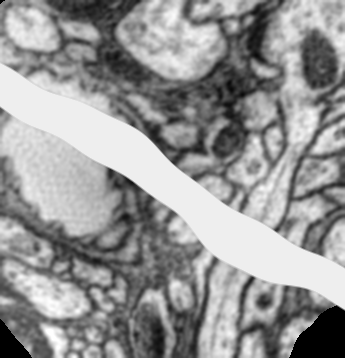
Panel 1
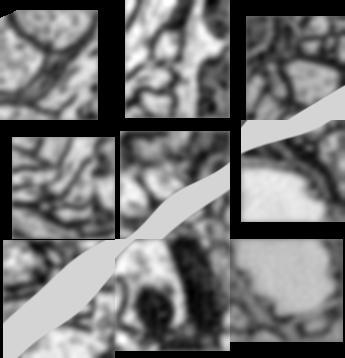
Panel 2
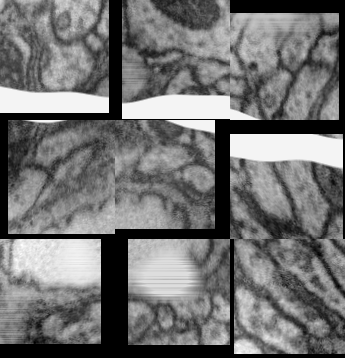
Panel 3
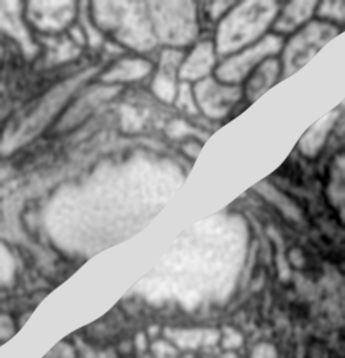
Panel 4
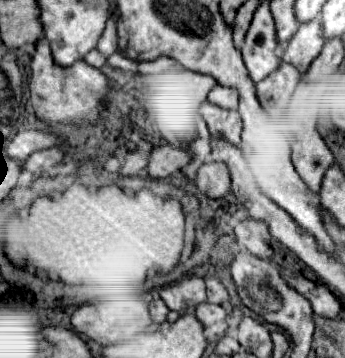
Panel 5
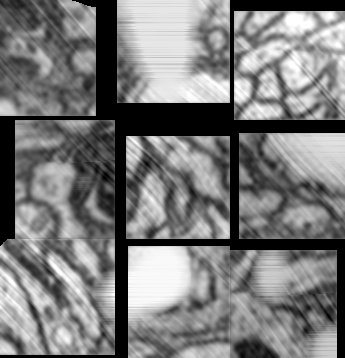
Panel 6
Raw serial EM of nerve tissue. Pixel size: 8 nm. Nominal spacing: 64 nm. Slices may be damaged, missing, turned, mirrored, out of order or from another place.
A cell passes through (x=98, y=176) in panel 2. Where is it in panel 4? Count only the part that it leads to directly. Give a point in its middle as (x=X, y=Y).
(x=200, y=62)

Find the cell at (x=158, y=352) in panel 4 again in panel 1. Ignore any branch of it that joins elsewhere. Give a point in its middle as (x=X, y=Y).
(x=61, y=265)

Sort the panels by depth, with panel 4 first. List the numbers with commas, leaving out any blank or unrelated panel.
4, 6, 3, 5, 1, 2

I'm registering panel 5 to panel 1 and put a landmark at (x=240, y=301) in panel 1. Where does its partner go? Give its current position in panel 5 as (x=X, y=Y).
(x=299, y=178)

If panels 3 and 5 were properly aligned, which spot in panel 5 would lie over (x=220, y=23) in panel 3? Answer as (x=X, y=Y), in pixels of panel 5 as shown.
(x=211, y=28)

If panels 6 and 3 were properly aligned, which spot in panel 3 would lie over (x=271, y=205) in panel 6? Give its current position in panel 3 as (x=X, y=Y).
(x=155, y=159)

